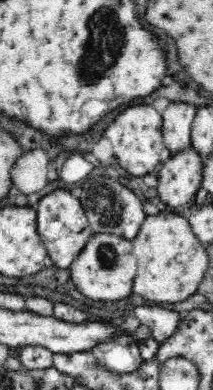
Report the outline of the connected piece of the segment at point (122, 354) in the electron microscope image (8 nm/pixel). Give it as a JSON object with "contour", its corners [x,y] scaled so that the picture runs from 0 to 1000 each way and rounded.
{"contour":[[[624,864],[549,867],[460,882],[427,900],[465,933],[521,954],[577,959],[624,954],[671,928],[653,890],[643,890],[643,869]]]}

